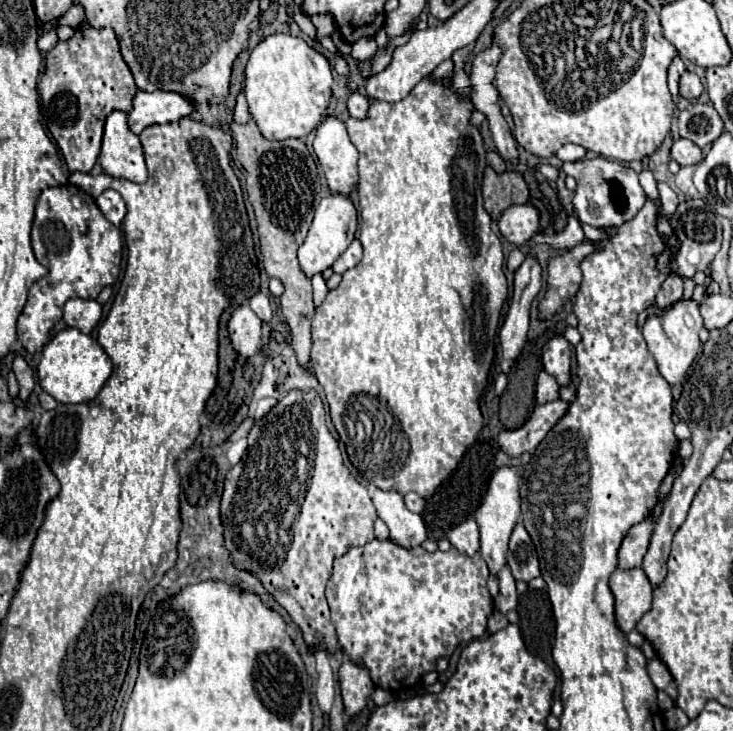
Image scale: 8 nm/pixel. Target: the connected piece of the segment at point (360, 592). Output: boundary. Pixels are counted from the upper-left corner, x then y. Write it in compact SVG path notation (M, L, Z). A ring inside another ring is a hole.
M373 539L367 545L351 547L343 557L335 559L325 597L343 651L351 661L365 665L371 671L377 687L397 691L419 683L425 673L435 671L435 663L441 657L451 657L459 645L485 635L487 619L493 613L487 577L489 569L485 567L481 553L469 557L461 555L455 547L447 553L427 553L423 547L405 549L391 539Z

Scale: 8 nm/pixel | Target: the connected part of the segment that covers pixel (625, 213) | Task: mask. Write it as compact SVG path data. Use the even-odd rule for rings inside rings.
M595 157L595 159L563 163L563 171L577 179L573 207L579 221L587 225L593 225L593 227L621 225L633 219L635 213L645 205L645 191L639 185L639 177L631 167L609 161L605 157Z

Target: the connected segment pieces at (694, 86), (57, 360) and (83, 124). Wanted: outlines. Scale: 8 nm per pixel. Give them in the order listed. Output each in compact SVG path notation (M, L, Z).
M685 71L679 79L679 93L685 97L685 99L697 99L701 93L703 93L703 85L699 81L699 77L691 71Z
M65 329L57 333L45 345L37 367L43 391L47 391L59 403L85 403L95 399L111 373L113 373L113 363L105 355L103 347L91 335L81 333L79 329Z
M85 25L77 29L69 41L59 41L57 47L47 53L45 73L39 83L41 117L43 117L45 127L53 135L57 147L61 149L61 155L69 167L69 173L75 173L75 171L89 173L93 169L101 153L105 117L115 109L129 113L129 107L133 107L135 93L137 93L137 87L133 81L133 75L121 57L119 43L117 43L113 29L95 29L91 25Z

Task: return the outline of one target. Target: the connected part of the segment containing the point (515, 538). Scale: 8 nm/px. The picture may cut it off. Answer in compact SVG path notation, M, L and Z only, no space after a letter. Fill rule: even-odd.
M521 523L513 529L511 541L509 541L509 551L507 551L507 563L513 571L515 581L525 581L529 583L531 579L539 577L539 559L535 553L535 547L531 543L529 533Z

